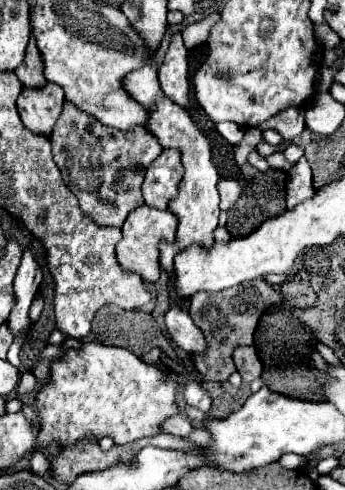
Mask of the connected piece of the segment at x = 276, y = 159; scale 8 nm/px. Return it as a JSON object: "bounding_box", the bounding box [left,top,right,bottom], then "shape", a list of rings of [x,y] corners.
{"bounding_box":[266,152,292,171],"shape":[[[282,152],[268,156],[266,162],[269,164],[270,168],[284,169],[285,167],[285,171],[289,171],[292,168],[292,165],[285,159]]]}

